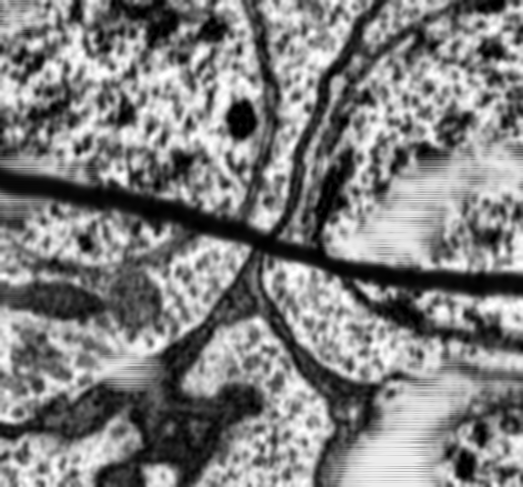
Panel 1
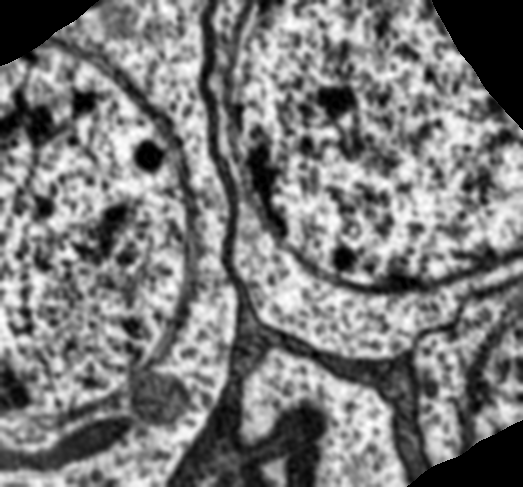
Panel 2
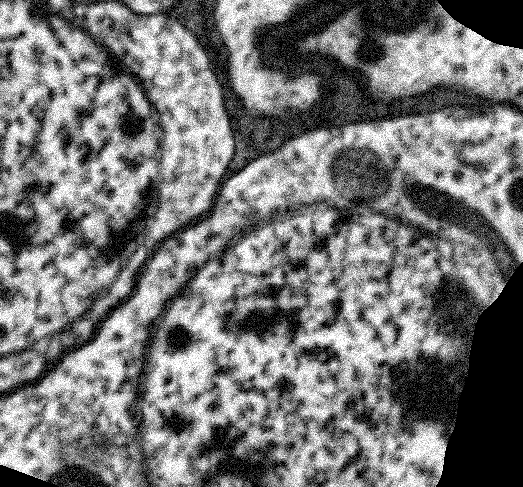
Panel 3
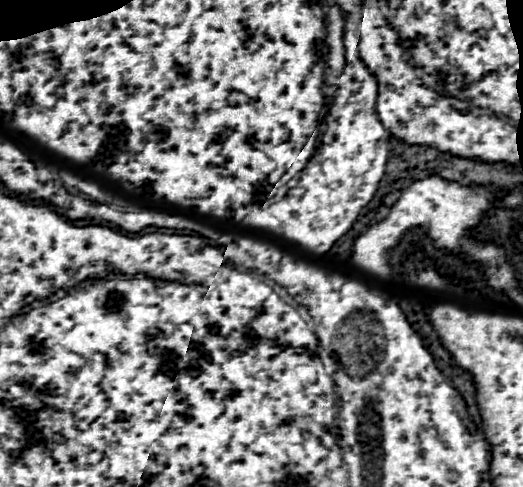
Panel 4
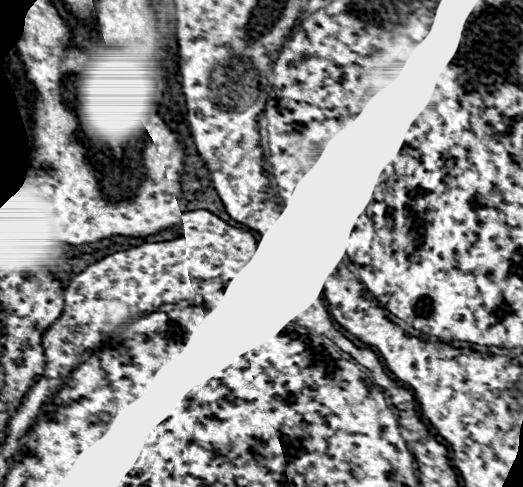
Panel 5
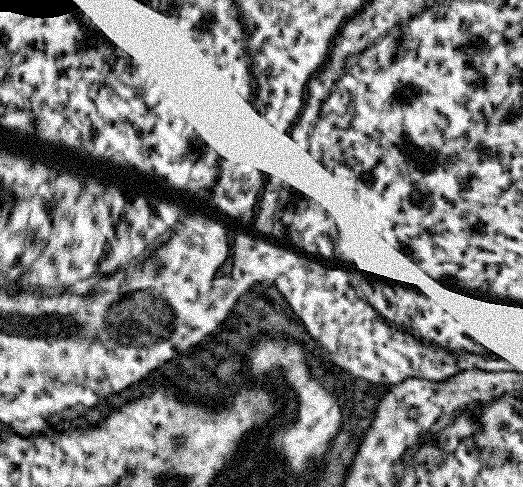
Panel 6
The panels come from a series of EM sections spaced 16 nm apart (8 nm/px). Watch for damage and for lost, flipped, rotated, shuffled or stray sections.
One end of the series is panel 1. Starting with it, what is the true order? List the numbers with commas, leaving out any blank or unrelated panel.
1, 2, 5, 3, 4, 6

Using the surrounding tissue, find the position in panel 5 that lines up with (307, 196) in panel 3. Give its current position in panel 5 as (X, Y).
(253, 138)

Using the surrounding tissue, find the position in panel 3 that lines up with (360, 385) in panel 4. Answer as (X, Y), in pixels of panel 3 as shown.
(394, 192)

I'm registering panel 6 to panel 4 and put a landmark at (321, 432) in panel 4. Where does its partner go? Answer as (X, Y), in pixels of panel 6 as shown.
(23, 265)

